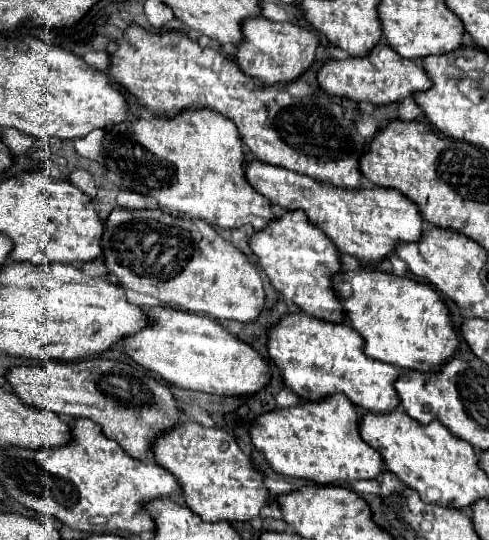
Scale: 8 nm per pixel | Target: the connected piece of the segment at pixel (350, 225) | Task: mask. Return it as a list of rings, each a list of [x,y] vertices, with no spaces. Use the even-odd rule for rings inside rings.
[[[258,159],[246,161],[246,179],[270,203],[276,203],[282,209],[302,209],[310,223],[324,231],[340,253],[358,257],[364,263],[384,259],[394,251],[398,241],[418,241],[422,233],[422,217],[416,205],[396,189],[378,185],[366,189],[342,189],[284,167],[260,163]]]

